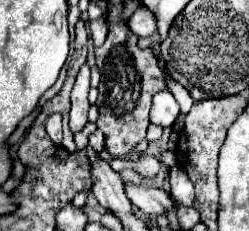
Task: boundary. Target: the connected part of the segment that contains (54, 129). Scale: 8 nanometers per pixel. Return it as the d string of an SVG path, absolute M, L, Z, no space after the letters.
M51 114L45 122L45 130L47 130L47 136L53 140L54 144L61 144L63 139L63 127L62 127L62 115Z

